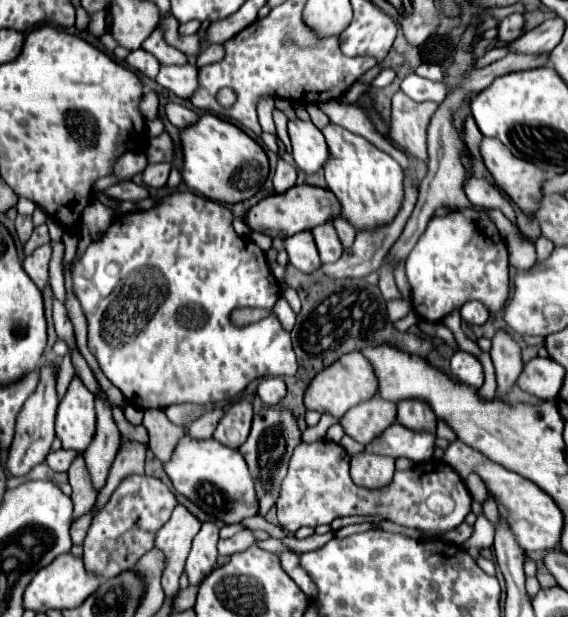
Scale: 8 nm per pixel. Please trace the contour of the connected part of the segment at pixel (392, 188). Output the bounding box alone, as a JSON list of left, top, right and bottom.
[322,124,404,230]

